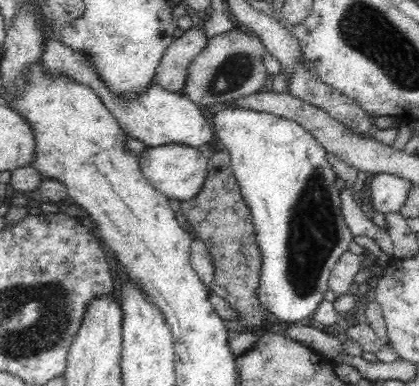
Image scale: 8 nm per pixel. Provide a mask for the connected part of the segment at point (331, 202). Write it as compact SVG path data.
M232 101L225 102L224 108L221 108L217 114L213 114L213 122L214 131L215 134L217 134L217 138L219 138L219 142L223 144L227 153L229 153L230 167L232 168L232 173L238 184L241 196L247 208L250 210L256 243L258 244L258 249L262 256L259 286L256 293L259 299L259 305L261 305L261 311L263 311L263 316L266 316L267 313L271 313L271 315L277 317L277 319L287 323L305 320L305 318L311 317L313 312L317 310L317 306L323 302L323 296L325 296L325 292L328 290L331 269L335 266L339 257L348 250L347 247L354 238L346 222L343 220L340 207L340 185L331 165L326 161L325 155L327 152L321 148L314 136L311 136L307 130L294 120L283 118L269 112L245 110L244 108L234 106Z

